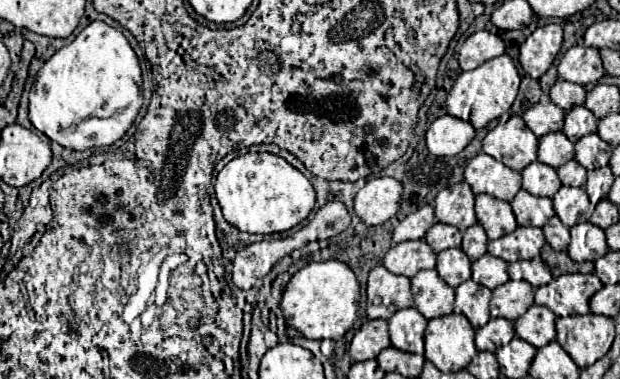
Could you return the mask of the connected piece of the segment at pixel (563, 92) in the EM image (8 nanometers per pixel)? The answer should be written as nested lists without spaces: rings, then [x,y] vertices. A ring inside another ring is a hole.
[[[559,78],[553,86],[551,86],[551,102],[557,104],[559,108],[563,108],[565,112],[569,112],[575,106],[581,106],[585,102],[585,88],[573,82],[567,82],[563,78]]]

